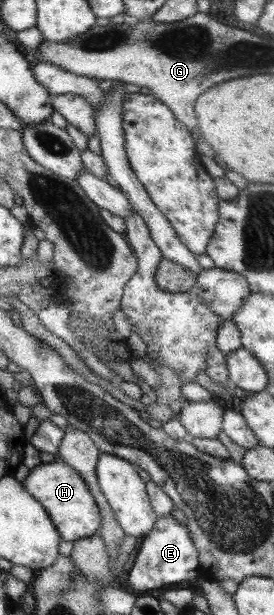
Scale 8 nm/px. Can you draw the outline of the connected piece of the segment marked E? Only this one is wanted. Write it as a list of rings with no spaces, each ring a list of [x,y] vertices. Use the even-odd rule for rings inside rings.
[[[170,513],[158,517],[154,529],[144,537],[136,561],[128,573],[128,583],[132,589],[144,593],[190,581],[200,573],[198,550],[189,535],[189,529]]]

